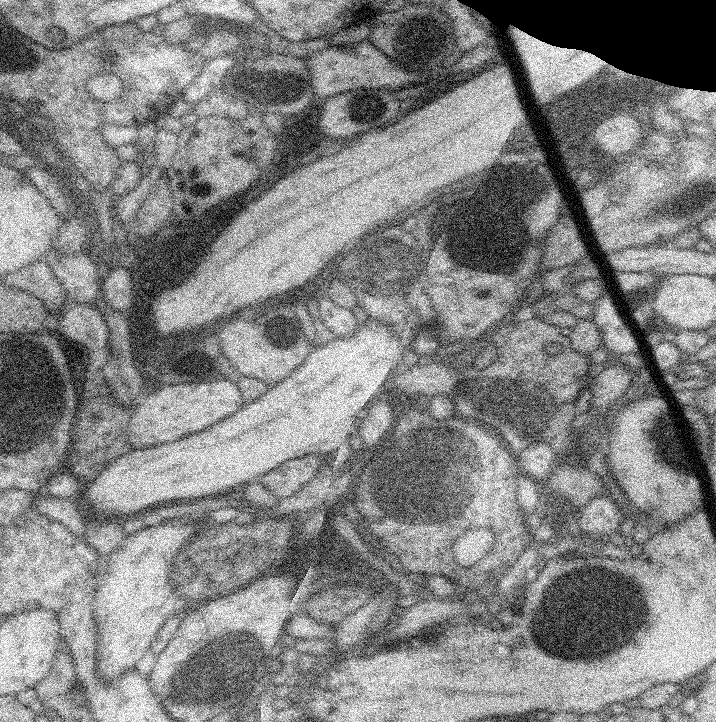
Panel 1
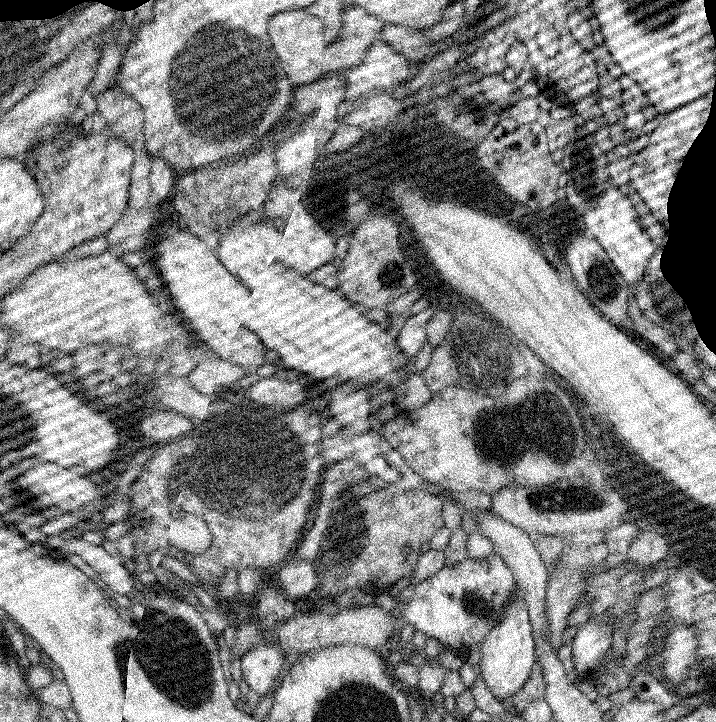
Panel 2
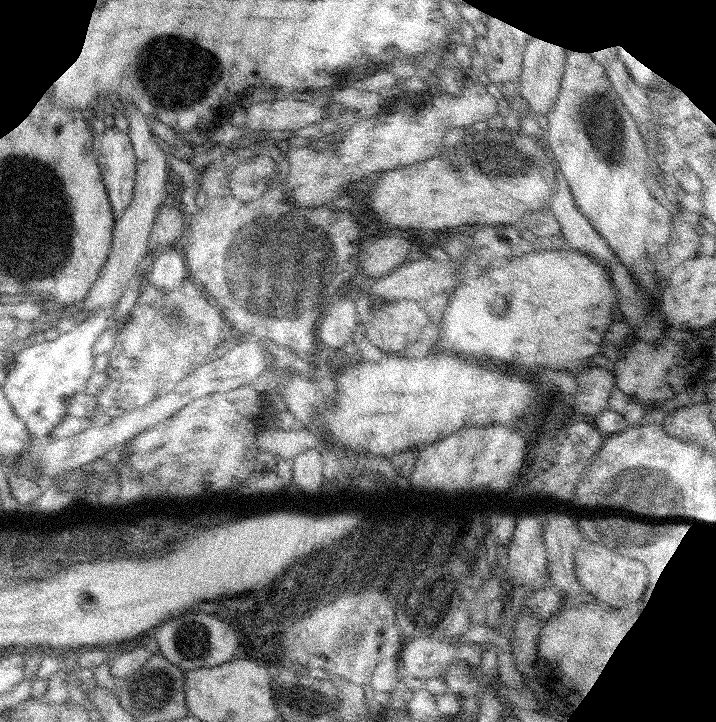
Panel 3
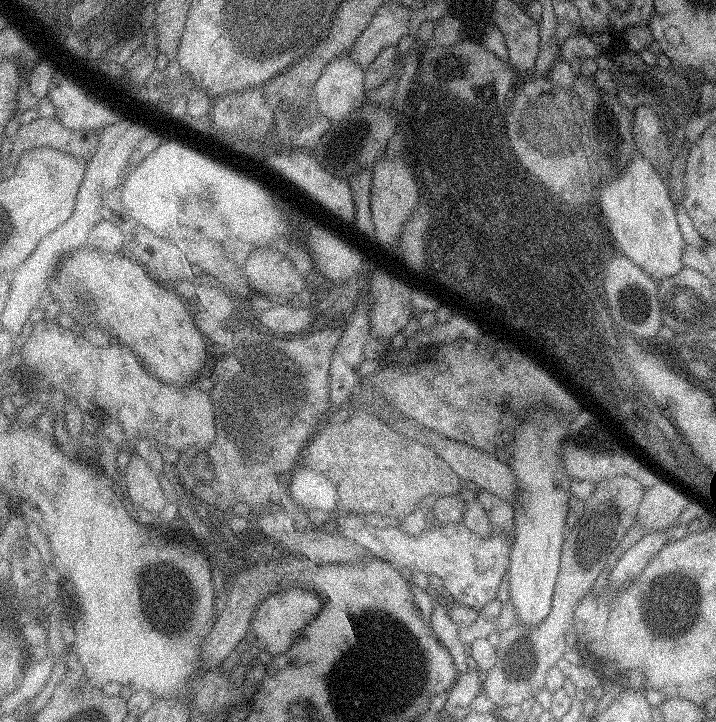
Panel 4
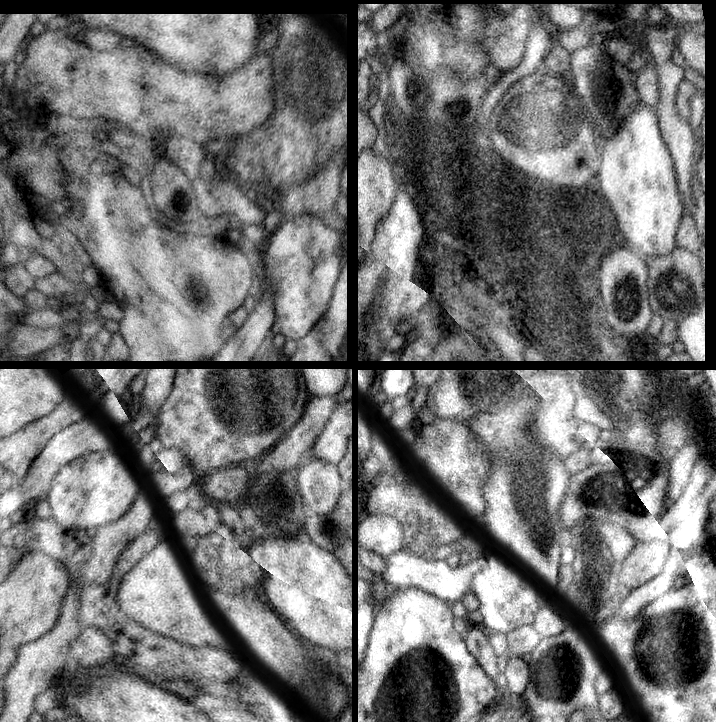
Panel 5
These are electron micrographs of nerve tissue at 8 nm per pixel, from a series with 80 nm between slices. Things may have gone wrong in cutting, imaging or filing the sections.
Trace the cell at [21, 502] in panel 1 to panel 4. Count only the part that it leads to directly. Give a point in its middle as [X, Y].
[173, 11]

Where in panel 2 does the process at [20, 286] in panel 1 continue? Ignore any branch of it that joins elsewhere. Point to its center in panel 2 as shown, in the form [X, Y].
[360, 28]

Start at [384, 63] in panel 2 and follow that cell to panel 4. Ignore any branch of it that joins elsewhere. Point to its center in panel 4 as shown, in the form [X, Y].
[389, 23]

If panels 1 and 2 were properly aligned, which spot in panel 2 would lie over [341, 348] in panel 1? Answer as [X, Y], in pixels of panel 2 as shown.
[394, 340]

